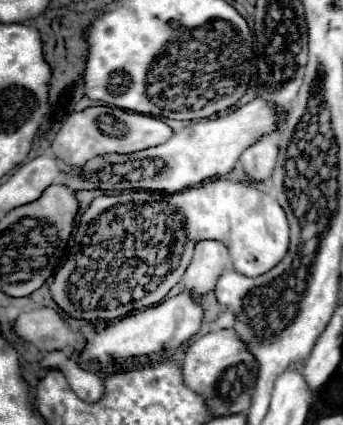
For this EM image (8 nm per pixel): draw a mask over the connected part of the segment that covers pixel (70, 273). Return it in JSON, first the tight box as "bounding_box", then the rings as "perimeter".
{"bounding_box":[52,179,288,319],"perimeter":[[[214,179],[200,187],[192,187],[174,195],[156,191],[134,191],[120,195],[96,197],[92,205],[80,215],[78,227],[74,231],[72,255],[66,265],[54,275],[52,297],[58,307],[78,319],[118,319],[134,309],[144,309],[160,303],[166,293],[182,279],[190,259],[192,249],[200,239],[218,239],[228,245],[234,267],[246,277],[258,277],[276,267],[284,253],[288,251],[288,221],[286,213],[276,199],[258,191],[252,185]]]}

